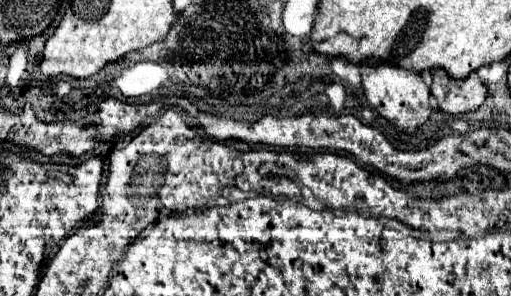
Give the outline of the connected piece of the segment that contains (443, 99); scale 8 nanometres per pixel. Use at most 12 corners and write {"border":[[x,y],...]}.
{"border":[[433,69],[431,95],[445,113],[475,111],[487,97],[477,71],[449,79]]}

